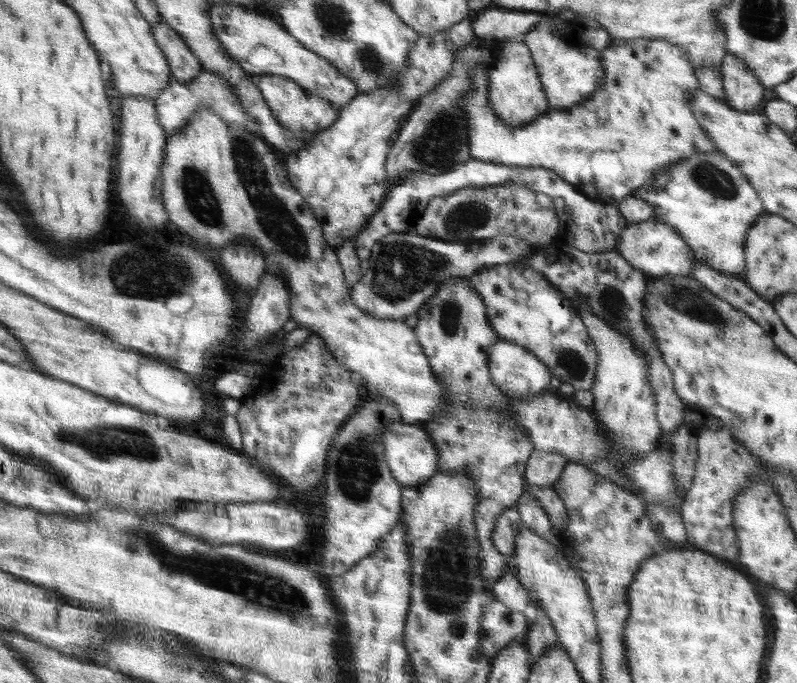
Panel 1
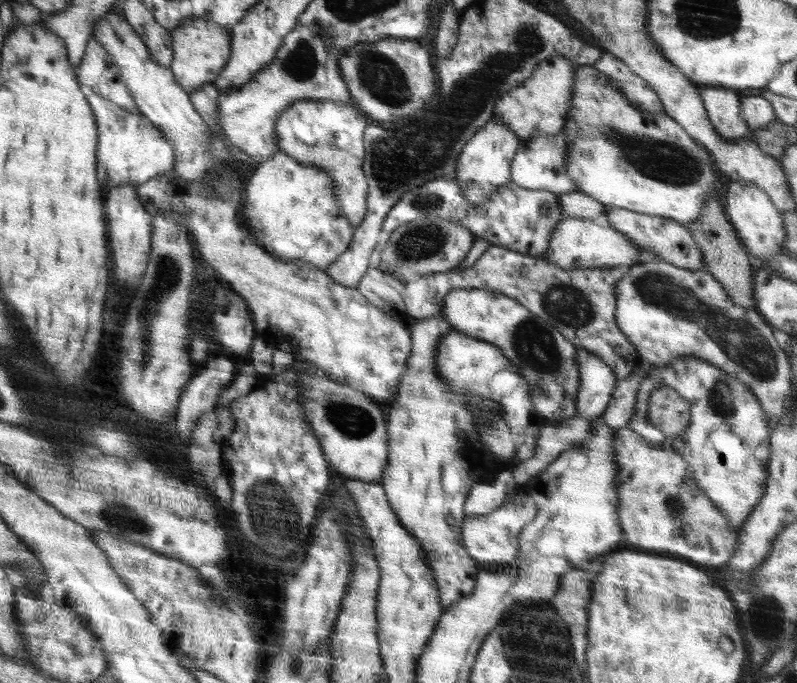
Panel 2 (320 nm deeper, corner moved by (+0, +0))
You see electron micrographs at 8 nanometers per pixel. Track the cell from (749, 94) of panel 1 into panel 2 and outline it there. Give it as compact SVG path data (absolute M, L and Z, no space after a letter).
M703 86L700 91L708 114L707 120L714 125L719 138L734 142L750 133L748 124L740 115L743 98L740 90Z

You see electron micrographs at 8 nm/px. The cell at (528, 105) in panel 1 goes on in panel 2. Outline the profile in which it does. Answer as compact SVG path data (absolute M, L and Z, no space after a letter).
M490 118L490 121L468 140L456 159L454 179L471 206L486 202L499 186L511 181L511 162L521 144L515 132L508 129L508 125L494 118Z

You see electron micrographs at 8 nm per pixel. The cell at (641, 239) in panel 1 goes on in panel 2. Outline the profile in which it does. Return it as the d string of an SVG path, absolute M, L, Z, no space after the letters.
M568 218L562 219L551 234L551 242L543 257L544 261L555 264L564 270L588 269L596 267L631 267L638 263L639 247L614 226L599 220Z

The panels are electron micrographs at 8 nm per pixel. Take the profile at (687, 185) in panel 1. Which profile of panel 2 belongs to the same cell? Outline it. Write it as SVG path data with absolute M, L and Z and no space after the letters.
M579 65L575 74L570 112L563 131L567 134L567 175L577 191L612 205L653 217L664 217L691 225L703 213L705 200L714 195L718 200L725 193L720 170L706 148L696 142L673 119L666 116L644 114L629 104L629 100L591 65Z

